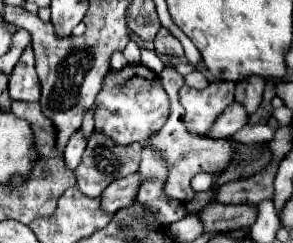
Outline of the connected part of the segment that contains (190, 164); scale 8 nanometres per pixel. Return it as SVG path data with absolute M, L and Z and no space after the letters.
M164 65L160 77L162 77L162 85L164 85L166 93L170 95L170 117L168 117L166 125L150 139L150 147L166 161L166 169L170 173L164 183L164 193L170 199L178 199L178 201L186 203L194 197L190 179L200 171L206 171L206 173L222 171L232 159L232 147L224 139L208 141L206 137L196 137L196 135L188 133L184 127L184 107L180 105L180 99L178 99L178 91L184 85L184 77L174 69L174 65Z

